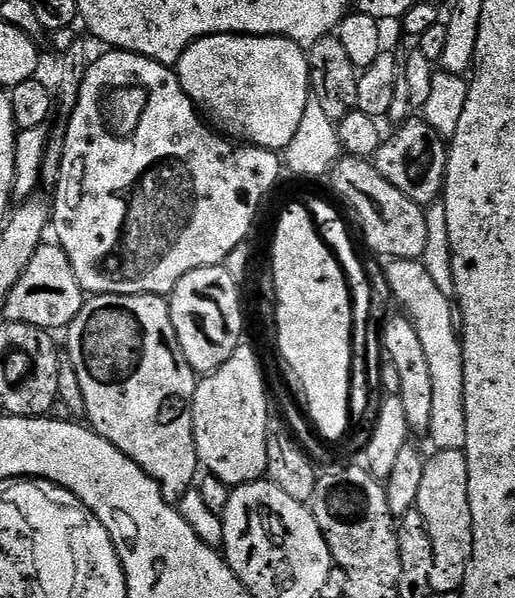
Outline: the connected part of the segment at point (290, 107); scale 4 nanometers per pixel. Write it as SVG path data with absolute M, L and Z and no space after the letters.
M215 33L213 37L203 37L181 55L174 66L174 72L179 77L186 96L205 114L212 113L217 126L225 125L233 138L249 145L258 145L261 149L284 151L288 148L302 123L310 96L309 54L299 43L283 35Z

